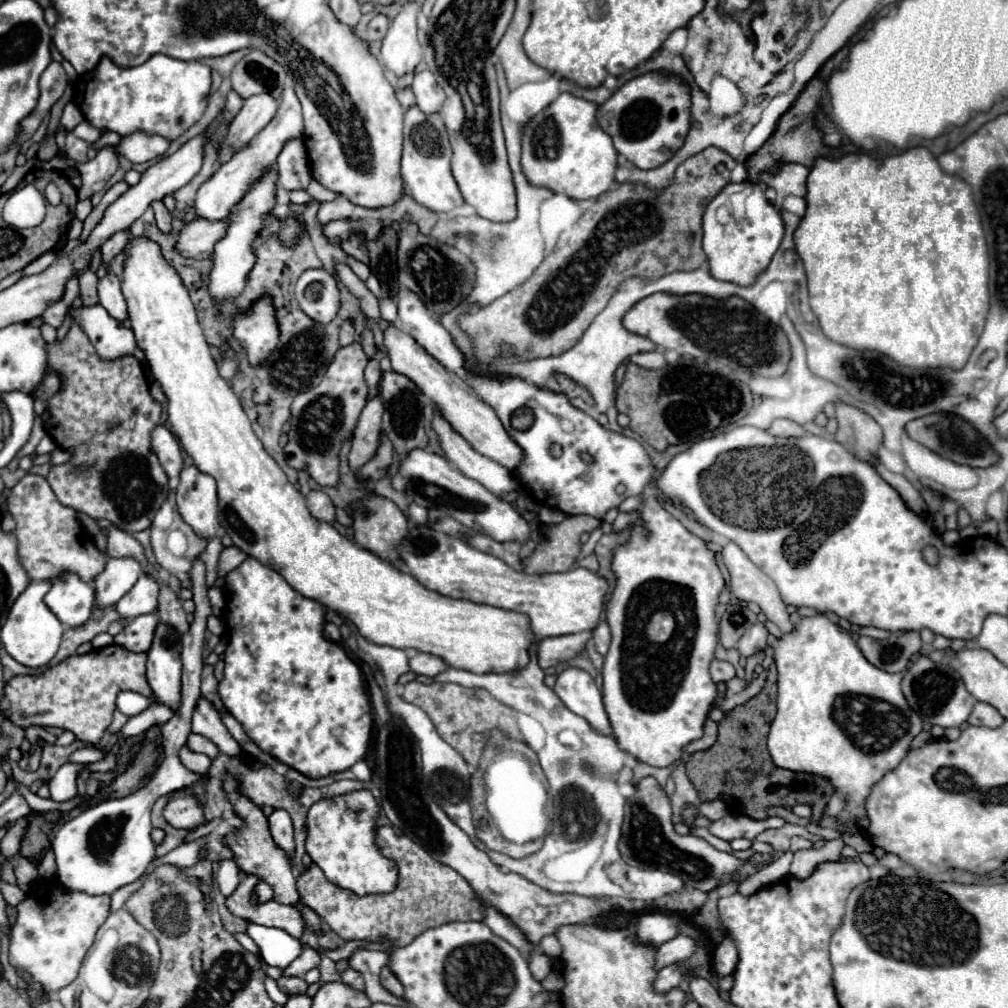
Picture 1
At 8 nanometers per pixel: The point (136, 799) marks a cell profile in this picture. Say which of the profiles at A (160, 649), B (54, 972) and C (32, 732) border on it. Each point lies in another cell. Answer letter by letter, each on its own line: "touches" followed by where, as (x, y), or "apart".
A: touches (180, 672)
B: touches (80, 890)
C: apart

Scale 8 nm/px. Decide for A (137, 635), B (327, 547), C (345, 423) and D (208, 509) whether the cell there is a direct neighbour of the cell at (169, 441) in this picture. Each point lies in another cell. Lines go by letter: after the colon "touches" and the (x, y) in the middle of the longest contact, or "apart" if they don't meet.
A: apart
B: touches (174, 435)
C: apart
D: touches (178, 478)

